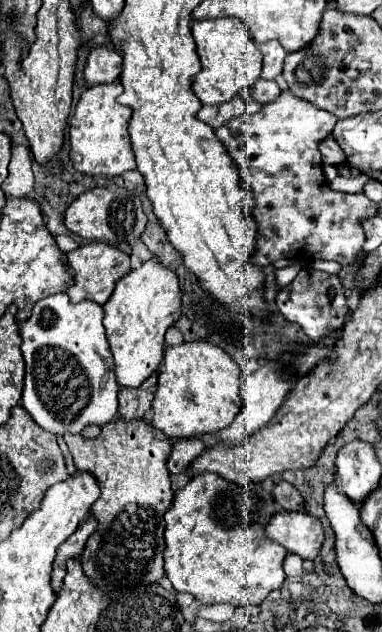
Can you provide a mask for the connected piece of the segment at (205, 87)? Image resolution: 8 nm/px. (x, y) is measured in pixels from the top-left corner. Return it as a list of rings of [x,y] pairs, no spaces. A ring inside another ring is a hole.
[[[235,17],[193,21],[195,51],[201,61],[201,73],[193,79],[193,91],[203,105],[219,105],[231,101],[243,89],[251,87],[261,77],[263,55],[257,43],[251,39],[247,27]]]

